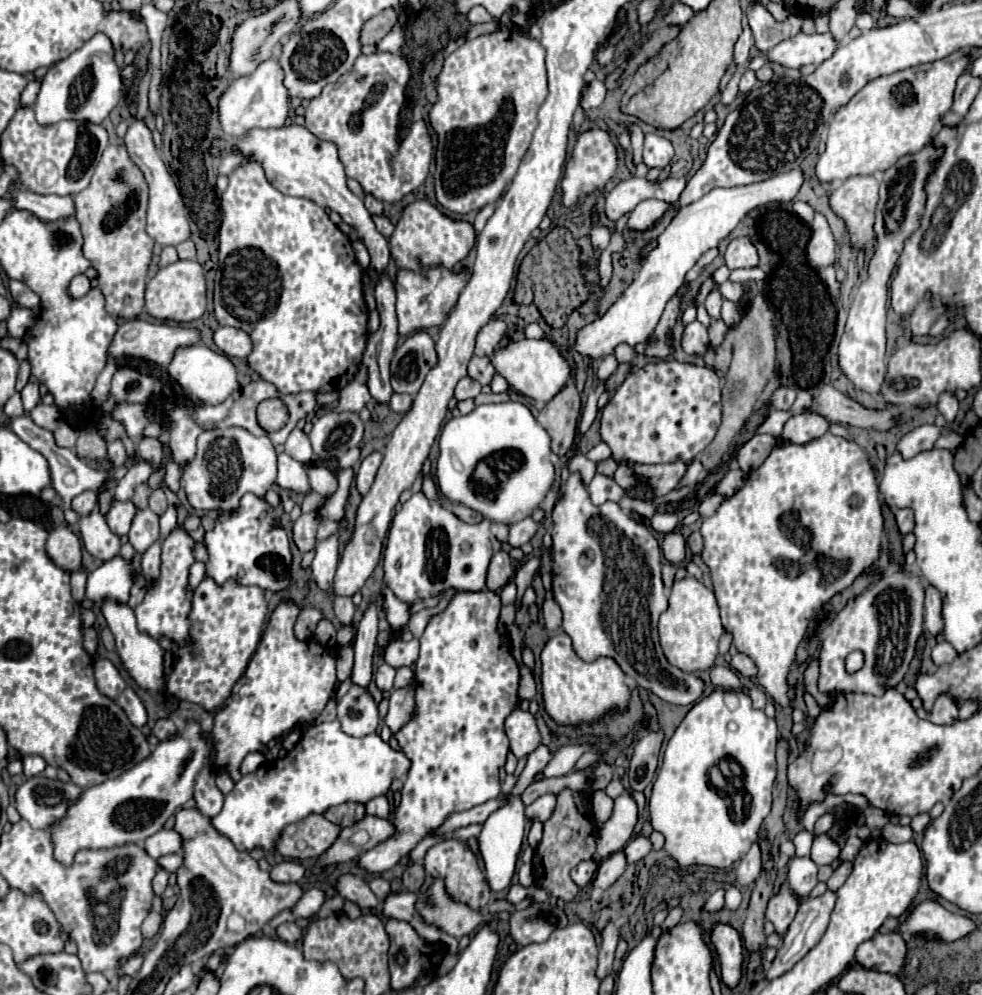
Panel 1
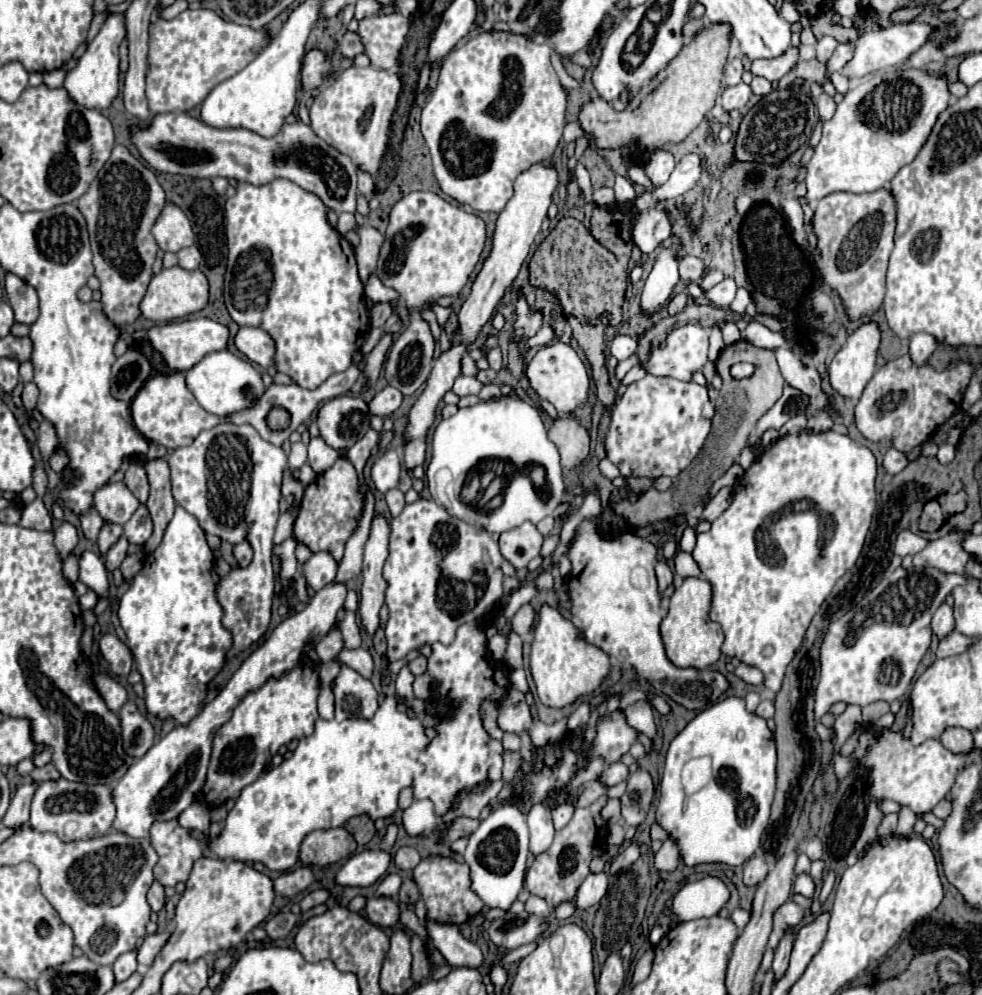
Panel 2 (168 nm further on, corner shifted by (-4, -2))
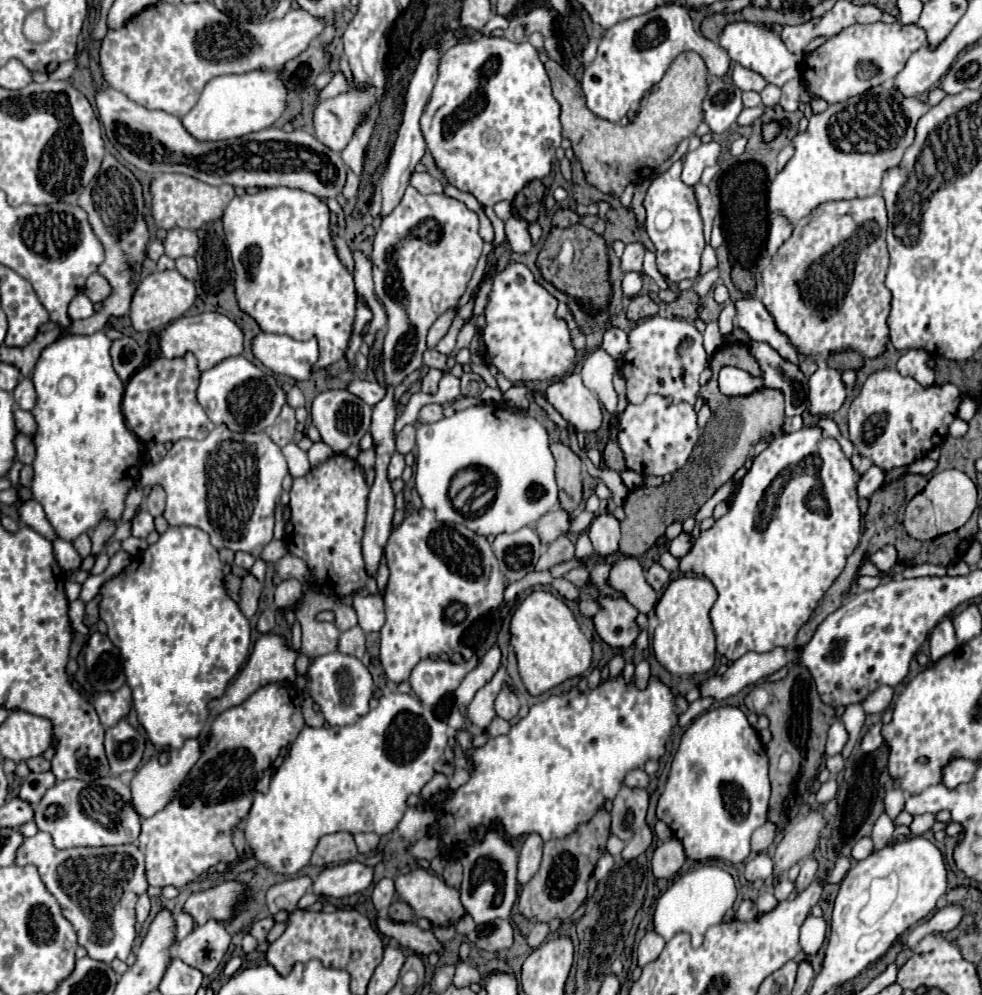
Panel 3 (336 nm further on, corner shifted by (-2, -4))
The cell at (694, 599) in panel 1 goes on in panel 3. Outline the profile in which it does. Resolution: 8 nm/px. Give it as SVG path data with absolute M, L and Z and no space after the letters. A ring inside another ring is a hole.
M678 577L668 583L660 601L656 603L658 627L654 631L654 655L658 663L672 675L706 673L716 661L714 629L708 617L716 601L716 587L704 577Z

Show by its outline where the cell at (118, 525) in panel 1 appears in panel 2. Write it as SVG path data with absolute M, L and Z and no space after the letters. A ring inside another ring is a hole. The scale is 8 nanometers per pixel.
M120 535L120 539L106 553L106 569L108 571L114 571L116 567L120 567L122 559L126 557L126 549L128 549L128 539L124 535Z

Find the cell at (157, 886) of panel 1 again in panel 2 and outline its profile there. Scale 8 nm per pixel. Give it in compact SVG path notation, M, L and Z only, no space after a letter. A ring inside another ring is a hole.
M154 881L152 887L150 887L150 891L148 891L148 903L150 903L152 911L160 911L164 907L164 901L166 901L166 897L164 897L164 885L158 883L158 881Z

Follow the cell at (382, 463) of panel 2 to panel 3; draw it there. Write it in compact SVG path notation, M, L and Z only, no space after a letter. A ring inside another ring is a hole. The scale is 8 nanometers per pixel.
M394 453L394 455L392 455L392 461L390 461L390 467L388 467L388 477L390 477L390 481L398 479L398 477L402 475L404 467L406 467L406 465L404 465L404 455Z

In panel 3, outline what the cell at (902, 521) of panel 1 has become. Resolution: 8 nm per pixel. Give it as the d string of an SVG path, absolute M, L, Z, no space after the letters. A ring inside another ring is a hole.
M886 545L886 547L882 547L882 549L878 549L878 551L874 551L874 553L866 553L864 555L870 563L874 563L880 571L890 571L892 567L894 567L894 563L896 563L896 549L892 547L892 545Z

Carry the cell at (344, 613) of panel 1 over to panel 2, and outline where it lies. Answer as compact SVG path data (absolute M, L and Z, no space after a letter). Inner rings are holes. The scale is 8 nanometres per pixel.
M346 613L344 619L342 619L342 635L344 635L344 647L346 649L354 649L354 647L360 647L360 627L356 625L356 617L354 613Z

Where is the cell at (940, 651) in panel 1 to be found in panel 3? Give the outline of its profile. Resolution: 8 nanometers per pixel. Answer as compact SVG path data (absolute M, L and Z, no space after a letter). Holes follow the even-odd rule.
M944 617L934 631L930 633L930 653L932 653L932 661L942 659L944 655L952 653L958 647L956 643L956 635L954 635L954 627L952 621L948 617Z

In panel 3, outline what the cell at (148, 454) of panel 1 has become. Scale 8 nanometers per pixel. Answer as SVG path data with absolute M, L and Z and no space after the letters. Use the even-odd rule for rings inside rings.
M152 487L152 493L146 497L146 509L152 513L152 517L158 517L164 513L164 499L166 499L164 489Z

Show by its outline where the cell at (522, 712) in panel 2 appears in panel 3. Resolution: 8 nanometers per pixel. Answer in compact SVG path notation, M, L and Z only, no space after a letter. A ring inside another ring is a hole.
M504 685L504 687L500 689L500 693L496 695L496 701L494 701L494 707L496 707L496 715L500 715L500 717L504 717L504 719L508 719L508 721L518 715L520 703L518 703L518 697L516 697L516 693L512 691L512 687Z

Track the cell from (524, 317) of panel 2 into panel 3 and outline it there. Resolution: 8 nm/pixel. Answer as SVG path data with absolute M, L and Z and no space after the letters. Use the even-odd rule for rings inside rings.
M510 261L492 277L492 291L484 309L486 325L482 329L484 361L494 365L512 383L550 383L572 373L578 351L572 347L568 323L556 317L556 305L556 297L536 283L524 263Z

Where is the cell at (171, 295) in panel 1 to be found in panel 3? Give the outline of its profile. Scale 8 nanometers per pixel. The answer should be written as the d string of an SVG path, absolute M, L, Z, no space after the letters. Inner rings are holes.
M176 269L172 271L162 271L162 273L150 273L146 279L140 281L132 295L130 303L130 319L132 327L136 331L154 331L158 327L168 325L170 321L182 317L196 301L196 289L194 283L184 279Z

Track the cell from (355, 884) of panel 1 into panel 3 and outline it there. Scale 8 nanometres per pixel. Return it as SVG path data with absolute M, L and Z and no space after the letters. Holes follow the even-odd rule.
M378 919L378 929L386 937L396 939L402 947L408 947L416 955L444 953L444 945L434 937L432 931L424 931L414 923L394 923L390 919Z

